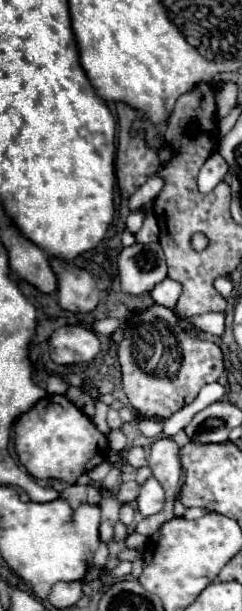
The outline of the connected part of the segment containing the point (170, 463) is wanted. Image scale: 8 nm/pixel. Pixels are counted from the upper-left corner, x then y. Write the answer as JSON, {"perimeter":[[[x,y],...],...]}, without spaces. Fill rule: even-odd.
{"perimeter":[[[168,437],[158,439],[148,451],[148,467],[152,469],[152,475],[162,483],[168,501],[172,501],[180,487],[180,473],[182,473],[178,445]]]}

